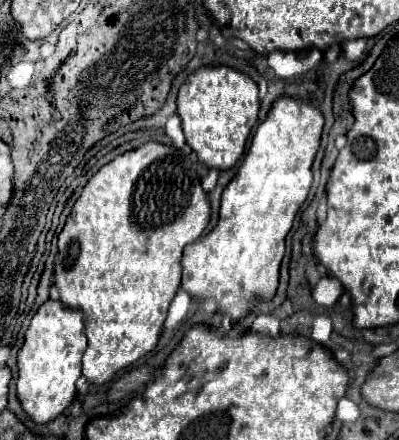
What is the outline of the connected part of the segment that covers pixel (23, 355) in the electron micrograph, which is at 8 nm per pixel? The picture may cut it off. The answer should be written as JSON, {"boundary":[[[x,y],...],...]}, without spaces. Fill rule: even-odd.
{"boundary":[[[48,299],[26,331],[26,341],[18,351],[18,401],[22,411],[34,423],[50,423],[74,399],[76,381],[82,375],[82,355],[86,351],[86,335],[80,311],[62,307],[62,303]]]}

